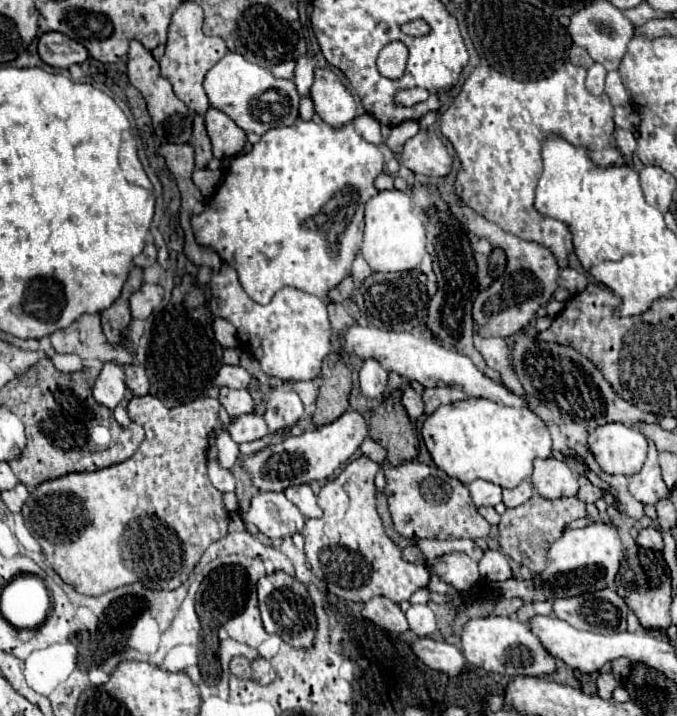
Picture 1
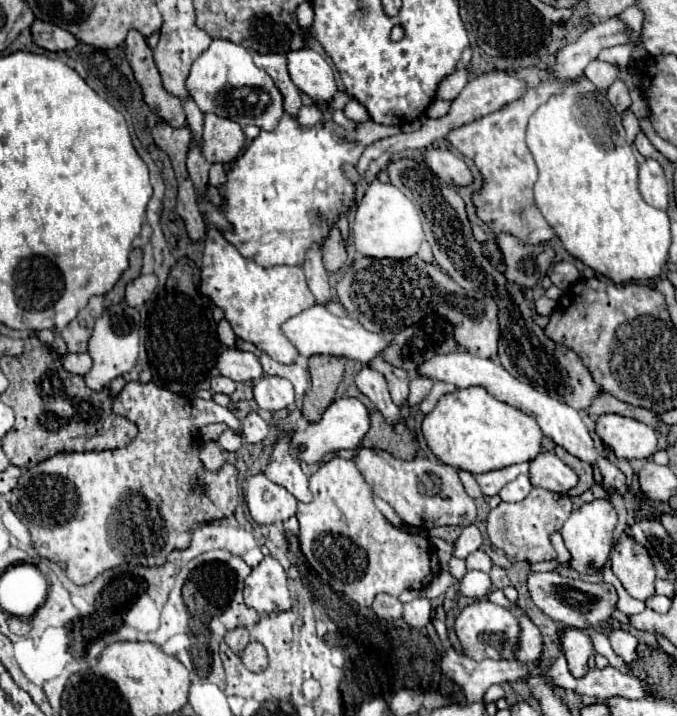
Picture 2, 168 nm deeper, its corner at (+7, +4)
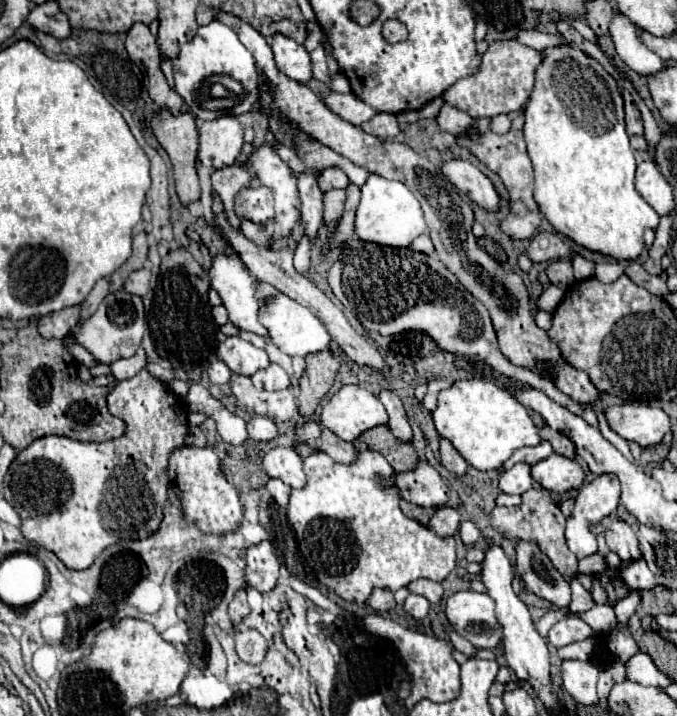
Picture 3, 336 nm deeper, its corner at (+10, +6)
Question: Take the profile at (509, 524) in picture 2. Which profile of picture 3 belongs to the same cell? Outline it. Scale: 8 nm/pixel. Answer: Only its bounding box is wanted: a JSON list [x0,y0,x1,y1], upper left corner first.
[491,488,579,580]

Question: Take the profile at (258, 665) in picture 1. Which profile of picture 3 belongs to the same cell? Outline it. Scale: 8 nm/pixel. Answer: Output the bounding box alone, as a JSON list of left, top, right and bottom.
[235,628,267,664]

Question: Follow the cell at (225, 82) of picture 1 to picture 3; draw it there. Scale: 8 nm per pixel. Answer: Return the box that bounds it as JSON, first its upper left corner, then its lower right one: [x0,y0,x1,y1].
[171,20,259,120]

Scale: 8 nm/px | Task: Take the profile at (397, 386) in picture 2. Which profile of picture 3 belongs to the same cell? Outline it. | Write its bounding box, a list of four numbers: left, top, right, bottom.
[213,192,385,370]

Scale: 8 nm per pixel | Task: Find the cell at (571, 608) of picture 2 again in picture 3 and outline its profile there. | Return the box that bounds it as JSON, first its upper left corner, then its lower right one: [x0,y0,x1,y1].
[515,540,571,608]

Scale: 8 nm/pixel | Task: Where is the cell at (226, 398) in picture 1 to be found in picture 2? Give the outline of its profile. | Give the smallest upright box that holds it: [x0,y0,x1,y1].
[212,376,236,394]

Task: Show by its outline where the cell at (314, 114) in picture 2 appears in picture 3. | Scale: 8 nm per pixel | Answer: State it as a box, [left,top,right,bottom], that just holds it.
[319,168,349,192]

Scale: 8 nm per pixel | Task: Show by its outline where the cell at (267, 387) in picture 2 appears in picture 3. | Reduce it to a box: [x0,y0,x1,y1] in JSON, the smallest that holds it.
[251,364,289,390]

